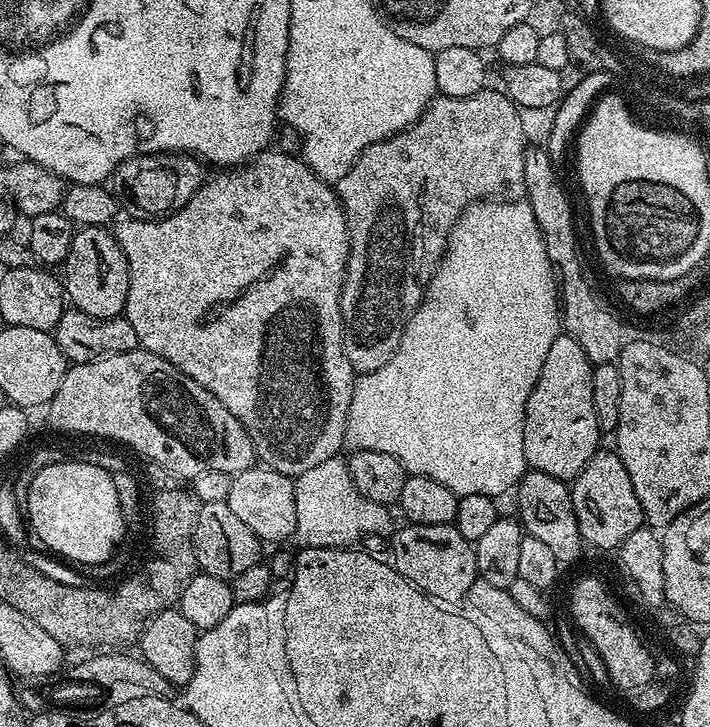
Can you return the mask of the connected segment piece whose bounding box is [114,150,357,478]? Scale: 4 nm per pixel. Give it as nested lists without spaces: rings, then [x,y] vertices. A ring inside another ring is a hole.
[[[265,150],[265,151],[263,151],[263,152],[261,152],[261,153],[260,153],[260,155],[258,155],[258,156],[253,156],[253,157],[252,157],[252,159],[251,159],[251,160],[249,160],[249,161],[248,161],[248,163],[247,163],[247,164],[241,164],[241,165],[239,165],[239,166],[237,166],[237,167],[235,167],[235,168],[233,168],[233,169],[231,169],[231,170],[226,170],[226,171],[223,171],[223,172],[222,172],[222,173],[221,173],[221,174],[216,174],[216,175],[220,175],[220,176],[216,176],[216,177],[214,177],[214,178],[213,178],[213,180],[212,180],[212,177],[211,177],[211,178],[208,178],[208,179],[205,179],[205,181],[204,181],[204,183],[203,183],[203,184],[201,184],[201,185],[200,185],[200,188],[199,188],[199,189],[198,189],[198,191],[197,191],[197,192],[196,192],[196,193],[194,193],[194,194],[193,194],[193,195],[192,195],[192,197],[191,197],[191,198],[190,198],[190,202],[186,202],[186,206],[185,206],[185,207],[184,207],[184,208],[183,208],[183,209],[182,209],[182,210],[178,210],[178,211],[177,211],[177,212],[175,212],[175,213],[174,213],[174,214],[170,214],[170,215],[169,215],[169,216],[163,216],[163,218],[162,218],[162,219],[161,219],[161,220],[149,220],[149,219],[147,219],[147,218],[124,218],[124,221],[122,221],[122,220],[123,220],[123,219],[121,219],[121,220],[120,220],[120,221],[119,221],[119,223],[117,223],[117,224],[116,224],[116,225],[115,225],[115,228],[114,228],[114,235],[115,235],[115,238],[116,238],[116,240],[117,240],[117,241],[118,241],[118,243],[120,243],[120,245],[121,245],[121,246],[122,246],[122,250],[123,250],[123,251],[124,251],[124,253],[125,253],[125,254],[126,254],[126,262],[127,262],[127,263],[128,263],[128,293],[127,293],[127,294],[126,294],[126,306],[125,306],[125,307],[124,307],[124,310],[123,310],[123,313],[122,313],[122,314],[123,314],[123,316],[124,316],[124,317],[125,317],[125,318],[127,318],[127,319],[128,319],[128,321],[129,321],[129,322],[130,322],[130,326],[134,326],[134,334],[135,334],[135,335],[136,335],[136,343],[137,343],[137,345],[139,345],[139,347],[140,347],[140,348],[141,348],[141,349],[143,349],[143,351],[146,351],[146,352],[153,352],[153,353],[154,353],[154,354],[158,354],[158,358],[162,358],[162,359],[163,359],[163,360],[165,360],[165,361],[166,361],[166,362],[170,362],[170,366],[174,366],[174,367],[175,367],[175,368],[177,368],[177,369],[178,369],[178,370],[182,370],[182,374],[186,374],[186,378],[194,378],[194,382],[198,382],[198,386],[202,386],[202,387],[203,387],[203,388],[205,388],[205,389],[206,389],[206,390],[210,390],[210,394],[214,394],[214,398],[218,398],[218,402],[222,402],[222,406],[226,406],[226,410],[230,410],[230,414],[234,414],[234,418],[238,418],[238,422],[242,422],[242,426],[243,426],[243,427],[244,427],[244,429],[245,429],[245,430],[246,430],[246,434],[250,434],[250,442],[254,442],[254,450],[255,450],[255,451],[256,451],[256,458],[257,458],[257,461],[259,461],[259,463],[260,463],[260,464],[261,464],[261,465],[264,465],[264,466],[267,466],[267,467],[270,467],[270,468],[273,468],[273,469],[274,469],[274,470],[278,470],[278,471],[279,471],[279,472],[281,472],[281,473],[282,473],[282,474],[286,474],[286,475],[287,475],[287,476],[290,476],[290,477],[293,477],[293,478],[295,478],[295,477],[298,477],[298,476],[300,476],[300,475],[301,475],[301,474],[302,474],[302,473],[304,473],[304,472],[305,472],[305,471],[306,471],[306,470],[310,470],[310,469],[311,469],[311,468],[312,468],[312,467],[314,467],[314,466],[318,466],[318,465],[320,465],[320,464],[321,464],[321,462],[326,462],[326,461],[327,461],[327,460],[335,460],[335,459],[337,459],[337,457],[339,457],[339,456],[340,456],[340,455],[341,455],[341,453],[340,453],[340,447],[341,447],[341,448],[342,448],[342,449],[343,449],[343,448],[344,448],[344,447],[345,447],[345,444],[346,444],[346,441],[345,441],[345,438],[344,438],[344,435],[345,435],[345,434],[346,434],[346,418],[347,418],[347,417],[348,417],[348,411],[349,411],[349,410],[350,410],[350,398],[351,398],[351,397],[352,397],[352,387],[354,387],[354,386],[355,386],[355,384],[356,384],[356,381],[357,381],[357,377],[356,377],[356,376],[355,376],[355,375],[354,375],[354,373],[353,373],[353,371],[352,371],[352,367],[351,367],[351,366],[350,366],[350,362],[349,362],[349,361],[348,361],[348,359],[347,359],[347,358],[346,358],[346,354],[345,354],[345,353],[344,353],[344,319],[343,319],[343,318],[342,318],[342,316],[341,316],[341,306],[340,306],[340,294],[341,294],[341,290],[342,290],[342,286],[343,286],[343,285],[344,285],[344,275],[345,275],[345,274],[346,274],[346,262],[347,262],[347,261],[348,261],[348,227],[347,227],[347,226],[346,226],[346,218],[345,218],[345,217],[344,217],[344,211],[343,211],[343,210],[342,210],[342,206],[341,206],[341,205],[340,205],[340,200],[339,200],[339,199],[338,199],[338,197],[336,197],[336,190],[335,190],[335,187],[333,187],[333,185],[332,185],[332,184],[331,184],[331,183],[329,183],[329,181],[326,181],[326,180],[323,180],[323,179],[322,179],[322,178],[318,178],[318,174],[314,174],[314,170],[310,170],[310,166],[306,166],[306,165],[305,165],[305,164],[304,164],[304,162],[303,162],[303,159],[301,159],[301,157],[300,157],[300,156],[299,156],[299,155],[296,155],[296,154],[293,154],[293,156],[291,156],[291,154],[290,154],[290,153],[288,153],[288,152],[272,152],[272,151],[273,151],[273,150]],[[238,220],[244,220],[244,226],[246,226],[246,228],[250,228],[250,226],[252,226],[252,228],[254,228],[254,224],[256,224],[256,226],[258,226],[258,224],[260,224],[260,226],[262,226],[262,224],[264,224],[264,226],[268,226],[268,224],[270,224],[270,228],[272,228],[272,226],[274,226],[274,230],[276,230],[276,226],[278,226],[278,230],[282,230],[282,234],[284,234],[284,232],[286,232],[286,234],[284,234],[284,236],[286,236],[286,238],[284,238],[284,242],[286,242],[286,244],[288,244],[288,250],[290,250],[290,258],[288,258],[288,260],[286,260],[286,264],[284,264],[284,266],[282,266],[282,268],[280,268],[280,270],[278,270],[278,274],[274,274],[274,276],[272,276],[272,274],[262,274],[262,276],[260,276],[260,280],[248,280],[248,282],[246,282],[246,284],[244,284],[244,286],[242,286],[242,288],[240,288],[240,290],[236,290],[236,292],[234,292],[234,294],[232,294],[232,296],[228,296],[228,298],[222,298],[222,318],[220,318],[220,320],[218,320],[218,322],[216,322],[216,324],[208,324],[208,326],[206,326],[206,324],[198,324],[198,320],[196,320],[196,318],[194,318],[194,316],[192,316],[192,314],[190,314],[190,318],[188,318],[188,314],[184,314],[184,284],[186,284],[186,282],[184,282],[184,280],[186,280],[186,278],[188,278],[188,276],[186,276],[186,274],[188,274],[188,270],[186,270],[186,268],[188,268],[188,264],[190,264],[190,266],[192,266],[192,262],[194,262],[194,252],[202,252],[202,250],[204,250],[204,252],[206,252],[206,248],[208,248],[208,246],[204,246],[204,248],[202,248],[202,244],[208,244],[208,242],[210,242],[210,234],[212,234],[212,236],[214,236],[214,234],[216,234],[216,232],[218,232],[218,230],[220,230],[220,228],[222,228],[222,230],[228,230],[228,226],[230,226],[230,224],[234,224],[234,222],[236,222],[236,224],[238,224]]]

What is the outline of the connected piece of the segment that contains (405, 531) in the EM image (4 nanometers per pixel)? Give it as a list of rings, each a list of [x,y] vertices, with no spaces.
[[[405,523],[404,528],[397,527],[390,537],[392,543],[391,563],[396,571],[401,572],[416,588],[421,588],[425,596],[433,596],[443,604],[457,605],[464,599],[466,590],[478,579],[476,571],[476,550],[473,541],[462,538],[455,524],[442,526],[422,526],[421,524]]]

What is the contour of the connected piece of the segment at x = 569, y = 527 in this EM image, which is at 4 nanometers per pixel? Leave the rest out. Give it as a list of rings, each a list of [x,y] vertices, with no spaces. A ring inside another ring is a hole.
[[[531,470],[525,471],[524,477],[514,489],[518,519],[527,535],[539,538],[558,558],[561,566],[572,564],[586,548],[578,530],[578,518],[574,514],[571,487],[565,481],[554,478],[550,474],[542,474]]]

